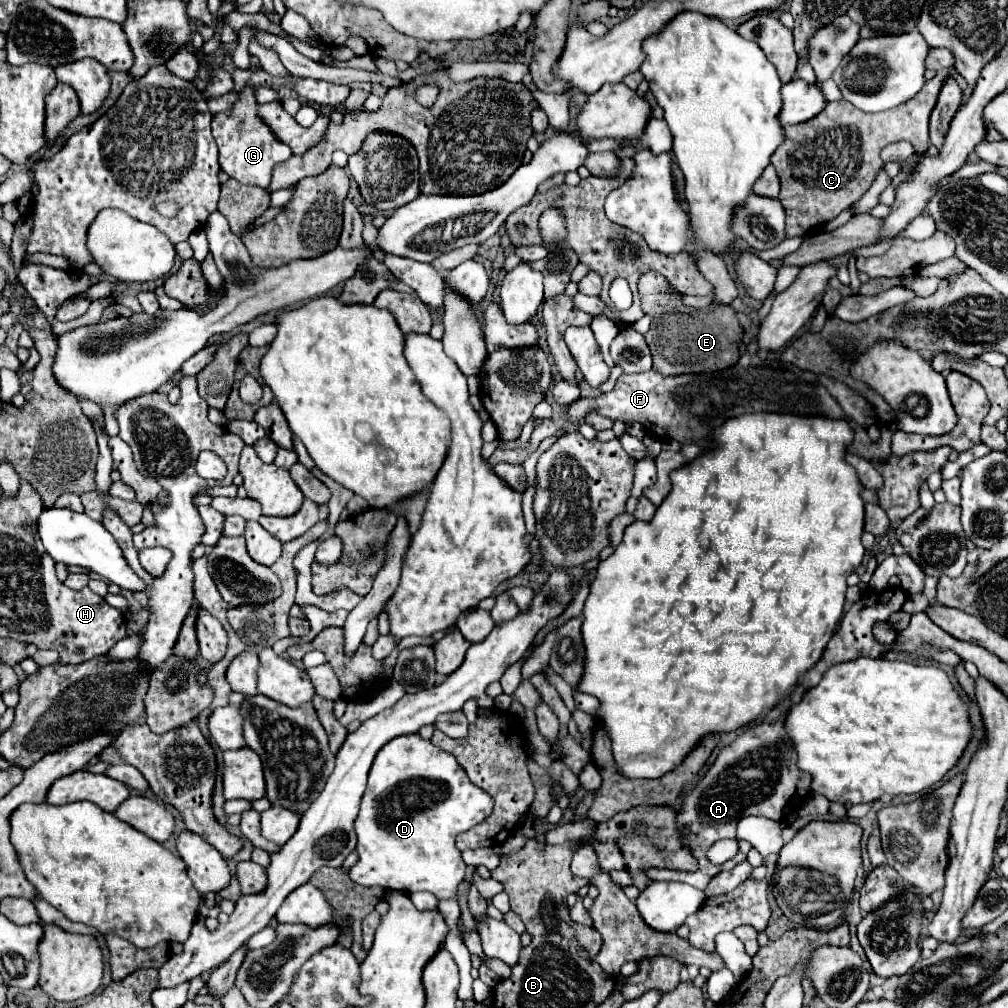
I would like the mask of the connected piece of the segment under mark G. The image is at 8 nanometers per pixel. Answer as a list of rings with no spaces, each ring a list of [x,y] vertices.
[[[246,84],[238,94],[236,102],[232,104],[232,108],[214,116],[212,134],[220,152],[220,168],[240,184],[252,184],[266,190],[274,166],[278,162],[288,160],[292,156],[292,150],[284,142],[280,142],[270,130],[270,126],[260,118],[254,90],[256,88],[252,84]]]

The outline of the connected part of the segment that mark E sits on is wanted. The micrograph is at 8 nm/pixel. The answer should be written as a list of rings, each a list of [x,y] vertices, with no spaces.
[[[648,272],[644,278],[640,278],[638,292],[640,292],[640,298],[642,298],[644,314],[654,316],[654,324],[646,332],[646,340],[648,340],[648,346],[652,350],[656,372],[664,372],[664,376],[690,374],[690,372],[702,374],[702,372],[724,370],[724,368],[730,368],[738,362],[740,344],[742,344],[742,338],[744,338],[744,328],[740,326],[740,320],[738,320],[732,306],[720,304],[716,308],[706,308],[706,310],[696,310],[696,308],[682,306],[680,304],[682,296],[676,294],[676,292],[668,292],[668,282],[660,274],[652,274],[652,272]]]

